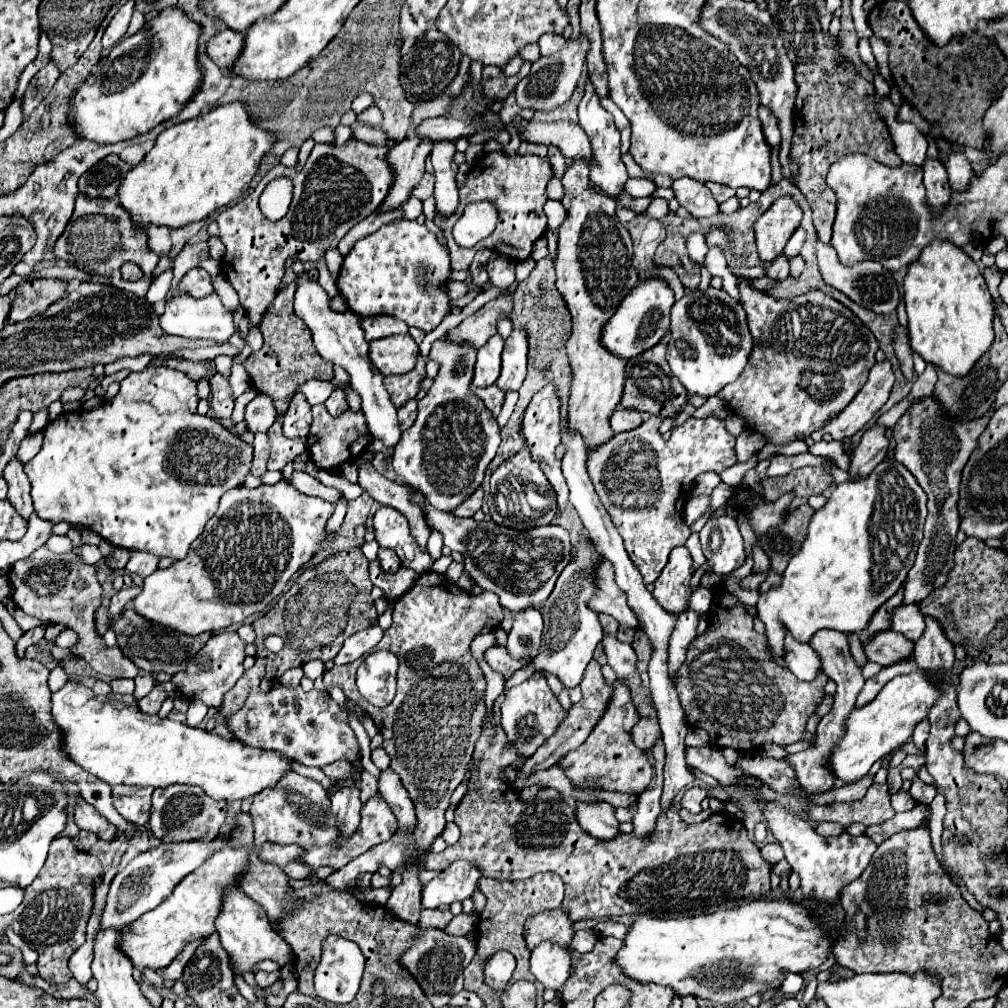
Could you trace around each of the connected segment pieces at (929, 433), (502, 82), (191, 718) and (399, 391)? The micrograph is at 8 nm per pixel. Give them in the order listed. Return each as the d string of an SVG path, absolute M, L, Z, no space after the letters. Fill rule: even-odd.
M928 396L914 404L896 424L894 440L896 440L896 462L904 464L922 490L928 496L928 516L924 522L924 538L920 540L916 562L908 572L904 582L904 602L902 604L920 604L928 598L936 588L948 582L948 574L954 568L954 550L956 550L956 532L960 524L958 516L958 484L964 464L968 462L970 454L978 446L978 438L986 428L990 414L972 420L972 422L958 422L950 420L938 402Z
M525 61L521 70L514 76L504 76L500 72L500 68L494 66L484 66L484 74L482 74L482 86L484 86L484 94L486 98L492 100L504 100L521 79L525 78L531 68L531 63Z
M192 700L192 702L190 702L190 708L188 708L188 712L186 712L188 724L190 724L190 726L198 726L198 724L204 720L206 712L208 712L208 708L206 708L200 700Z
M418 354L418 362L416 368L408 374L402 376L386 376L384 378L384 386L390 394L390 400L396 408L400 408L402 404L406 404L408 400L412 400L418 390L420 390L420 382L426 378L426 362L422 360L422 356Z

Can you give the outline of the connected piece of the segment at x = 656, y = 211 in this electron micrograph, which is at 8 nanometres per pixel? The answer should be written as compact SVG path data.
M654 197L648 210L646 211L646 215L650 218L654 219L662 219L669 212L668 201L662 198Z

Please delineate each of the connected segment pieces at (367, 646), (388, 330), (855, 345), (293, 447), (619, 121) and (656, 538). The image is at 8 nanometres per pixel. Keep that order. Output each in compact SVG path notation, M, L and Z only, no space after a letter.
M366 630L366 632L356 632L354 636L350 636L342 650L338 652L338 656L334 658L334 664L346 664L346 662L354 662L360 656L368 654L372 648L376 648L376 644L382 640L382 630Z
M376 316L376 318L362 318L362 330L366 342L372 342L392 334L406 334L408 326L394 316Z
M750 280L738 282L738 290L754 336L754 350L740 378L728 384L718 398L724 400L732 412L742 416L750 430L768 434L772 444L786 444L796 440L798 434L810 436L812 432L824 428L860 392L876 362L874 354L878 352L878 342L846 306L820 290L812 290L792 300L774 300L764 292L750 288Z
M274 422L272 428L268 430L270 438L270 460L268 460L268 470L282 470L288 462L292 462L296 456L306 452L306 438L286 438L282 434L282 424Z
M602 98L602 106L614 116L616 128L622 134L622 144L620 144L622 152L628 152L628 148L630 148L630 122L628 122L628 118L622 114L622 110L610 98Z
M650 416L642 426L614 434L614 438L590 452L588 474L598 498L620 532L630 560L640 570L646 584L652 584L668 562L670 552L682 546L690 528L682 518L682 508L690 498L694 478L702 472L720 474L736 462L734 436L720 418L688 418L668 440L658 432L662 418Z

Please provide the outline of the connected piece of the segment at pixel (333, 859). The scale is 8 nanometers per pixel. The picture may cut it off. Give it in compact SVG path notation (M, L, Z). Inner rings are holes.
M288 772L278 782L276 788L264 790L258 796L254 796L250 816L254 820L254 830L256 830L254 844L264 844L264 842L298 844L306 848L306 852L302 854L302 864L310 866L312 870L320 866L330 866L334 870L340 870L342 866L346 866L350 860L364 854L372 846L390 840L398 830L398 822L390 806L380 798L380 794L374 794L362 806L360 826L356 828L356 832L348 838L342 838L338 820L330 814L330 798L326 790L318 782L304 778L296 772Z

